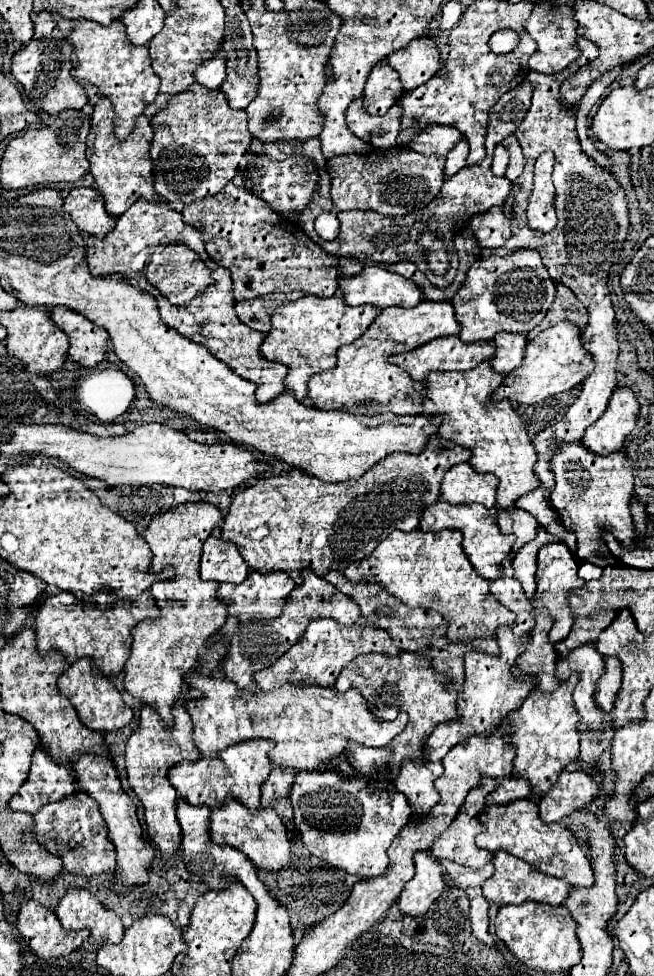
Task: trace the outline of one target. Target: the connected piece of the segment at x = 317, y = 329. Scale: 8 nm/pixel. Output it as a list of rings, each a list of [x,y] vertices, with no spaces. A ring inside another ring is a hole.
[[[306,294],[304,298],[284,304],[272,312],[272,330],[260,346],[260,354],[268,360],[282,362],[290,368],[286,376],[286,388],[294,392],[296,400],[304,400],[308,394],[308,380],[316,372],[324,372],[336,366],[336,352],[340,346],[354,342],[364,330],[374,322],[380,314],[380,308],[364,304],[364,306],[348,306],[342,296],[334,294],[330,298],[320,298],[314,294]]]

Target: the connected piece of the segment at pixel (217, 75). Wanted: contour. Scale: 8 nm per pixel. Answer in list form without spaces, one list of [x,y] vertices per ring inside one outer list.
[[[220,50],[210,62],[206,62],[204,66],[200,66],[200,70],[196,70],[196,82],[208,88],[218,88],[220,82],[226,78],[226,64],[224,64],[224,50]]]

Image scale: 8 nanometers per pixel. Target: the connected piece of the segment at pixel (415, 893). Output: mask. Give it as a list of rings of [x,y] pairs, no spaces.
[[[420,850],[414,856],[414,866],[416,874],[404,886],[398,898],[398,908],[410,916],[422,916],[444,890],[442,864],[432,858],[428,850]]]

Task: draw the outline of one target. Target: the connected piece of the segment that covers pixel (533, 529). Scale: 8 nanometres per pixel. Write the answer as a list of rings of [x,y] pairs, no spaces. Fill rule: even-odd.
[[[512,508],[512,510],[500,510],[498,514],[498,526],[503,534],[515,534],[516,542],[512,548],[517,552],[524,544],[533,540],[538,532],[538,522],[532,514]]]

